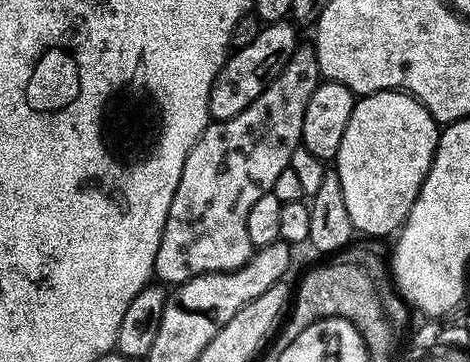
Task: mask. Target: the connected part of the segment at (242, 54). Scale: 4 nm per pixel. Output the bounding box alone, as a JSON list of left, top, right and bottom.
[209,19,301,122]

